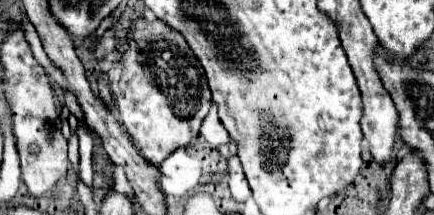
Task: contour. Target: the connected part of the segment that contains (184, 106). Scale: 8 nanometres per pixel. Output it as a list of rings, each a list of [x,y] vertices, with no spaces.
[[[142,18],[130,30],[128,40],[130,40],[130,46],[126,48],[126,62],[124,62],[124,72],[122,72],[120,90],[118,90],[118,106],[120,106],[124,126],[142,148],[142,156],[154,166],[158,166],[170,152],[174,152],[180,146],[186,146],[194,136],[198,136],[200,124],[204,116],[208,114],[212,94],[210,94],[202,66],[198,64],[190,48],[184,44],[180,34],[176,34],[164,22],[160,20],[146,22]]]

